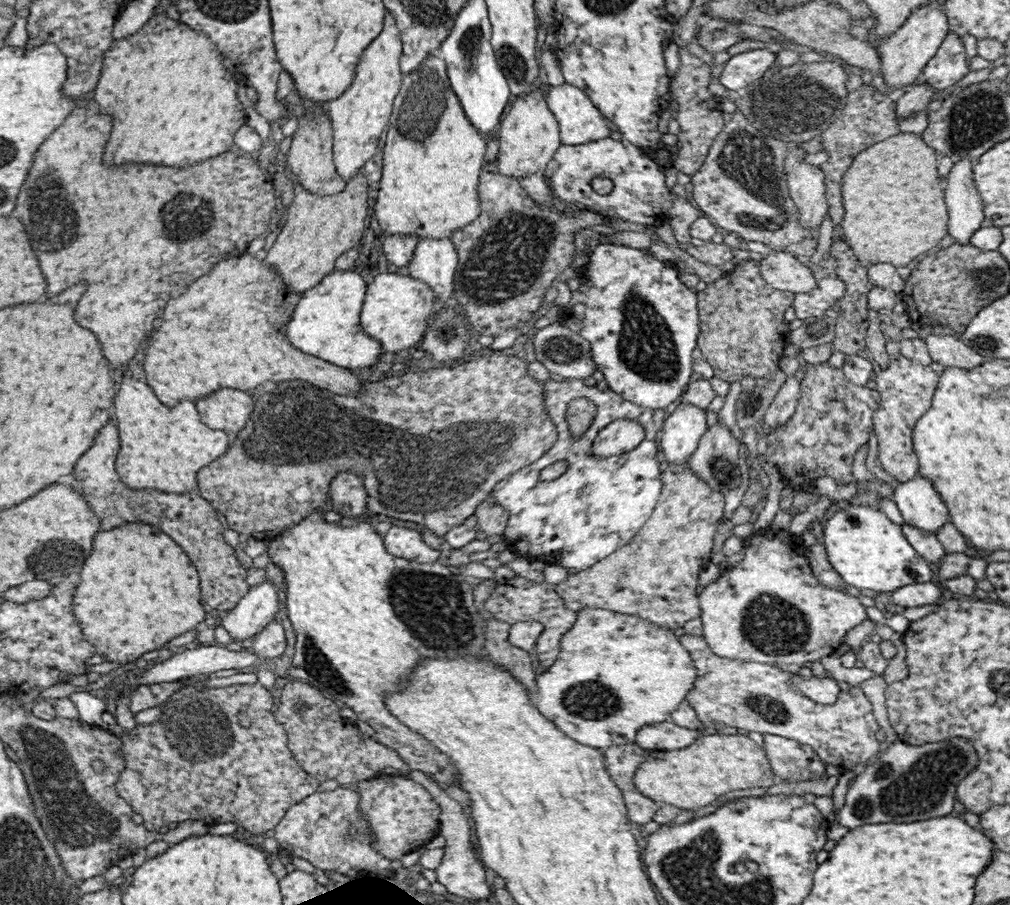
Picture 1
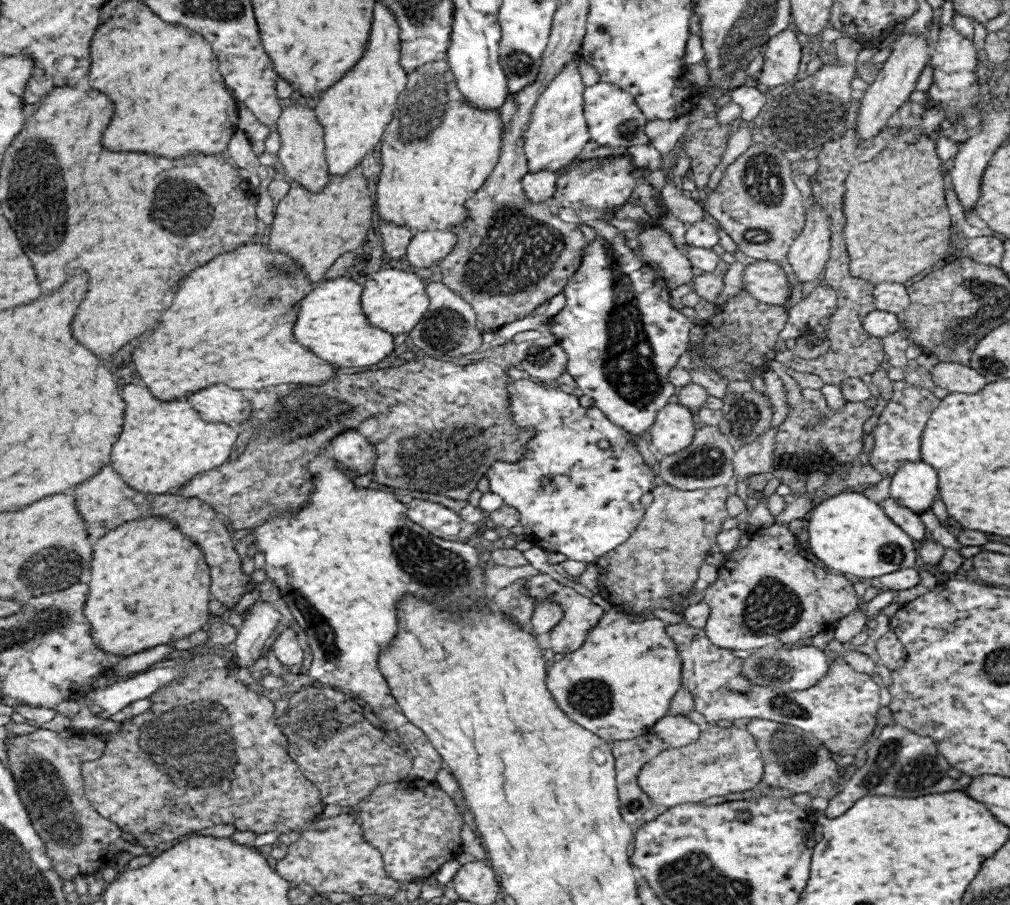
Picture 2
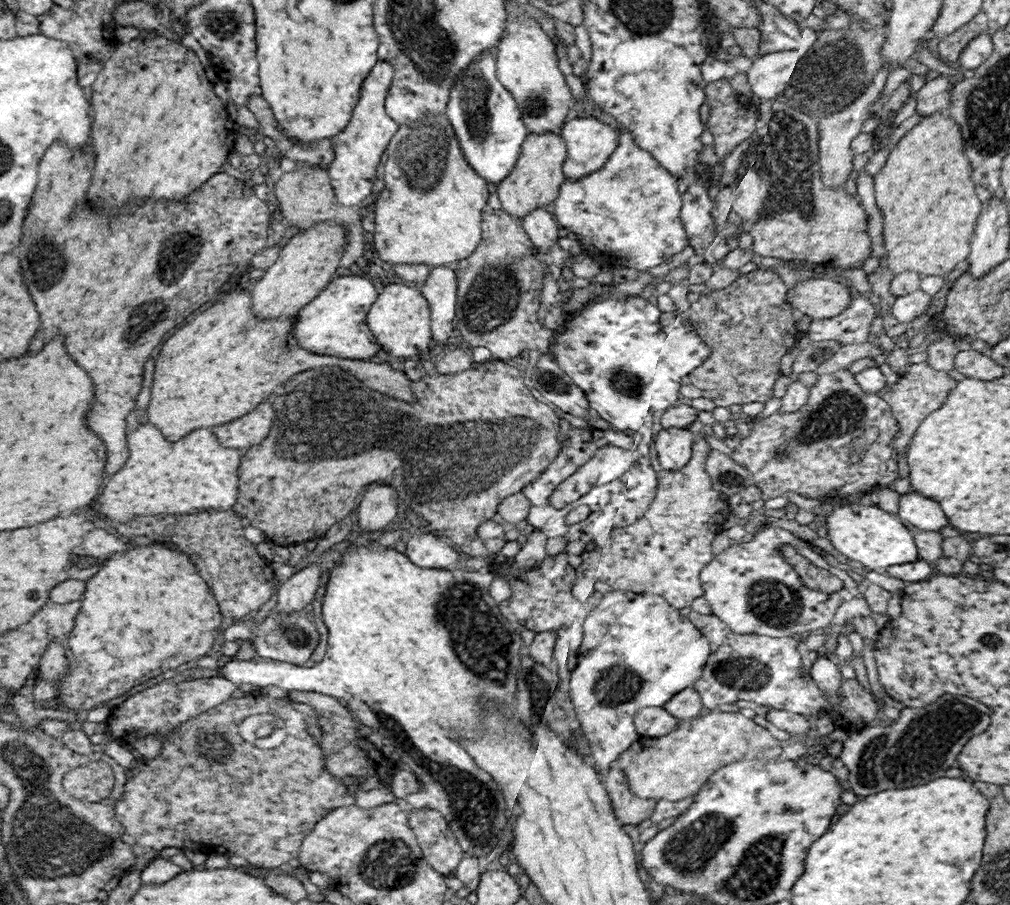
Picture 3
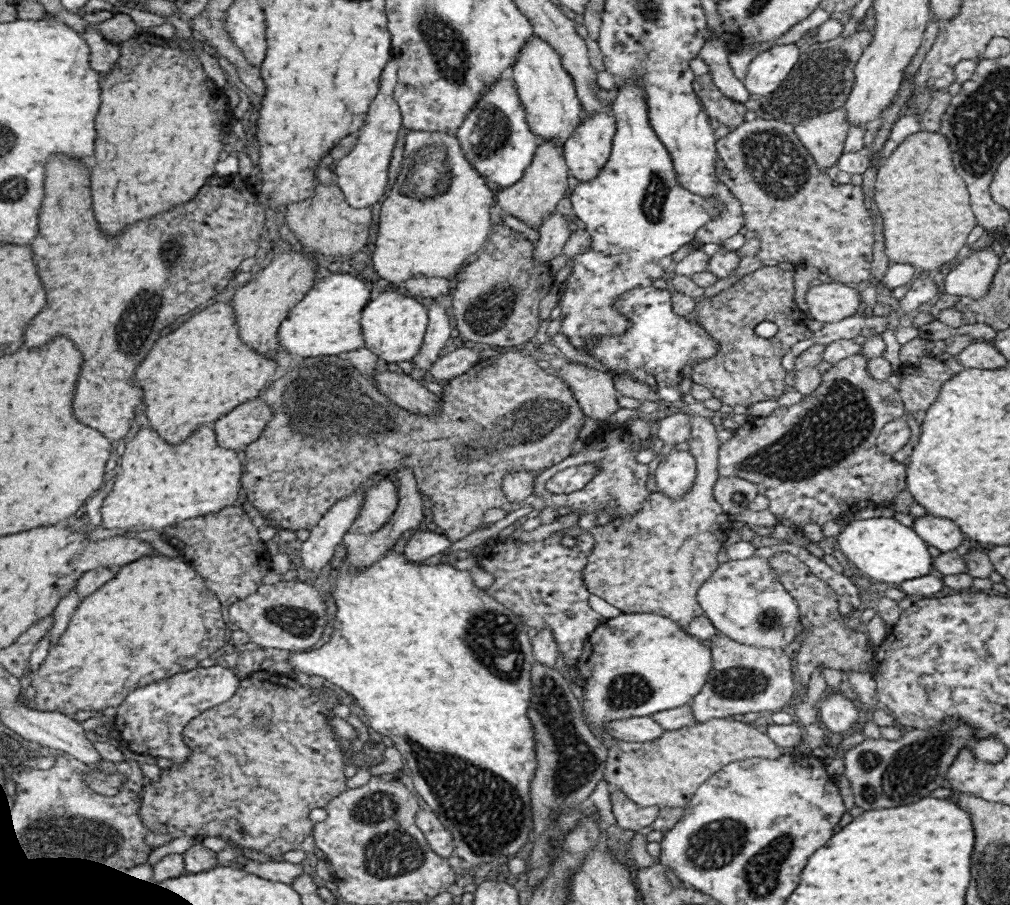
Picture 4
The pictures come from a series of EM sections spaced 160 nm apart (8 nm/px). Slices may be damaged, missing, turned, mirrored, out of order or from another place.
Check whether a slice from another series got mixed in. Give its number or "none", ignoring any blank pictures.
none

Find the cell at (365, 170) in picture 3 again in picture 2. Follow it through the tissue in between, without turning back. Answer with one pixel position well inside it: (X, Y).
(354, 112)

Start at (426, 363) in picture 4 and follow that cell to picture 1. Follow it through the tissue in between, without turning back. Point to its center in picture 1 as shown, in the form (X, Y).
(434, 261)

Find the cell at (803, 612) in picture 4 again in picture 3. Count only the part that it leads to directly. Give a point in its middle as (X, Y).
(822, 581)

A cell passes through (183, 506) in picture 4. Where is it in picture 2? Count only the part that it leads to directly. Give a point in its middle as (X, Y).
(164, 445)

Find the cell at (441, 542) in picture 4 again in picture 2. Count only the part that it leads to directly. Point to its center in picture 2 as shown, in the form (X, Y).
(440, 521)

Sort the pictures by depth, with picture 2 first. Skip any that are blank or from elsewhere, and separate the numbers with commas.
2, 1, 3, 4

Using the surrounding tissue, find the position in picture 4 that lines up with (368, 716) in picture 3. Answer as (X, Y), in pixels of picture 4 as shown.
(363, 701)

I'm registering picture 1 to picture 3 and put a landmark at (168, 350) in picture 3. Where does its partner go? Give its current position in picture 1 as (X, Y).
(170, 321)

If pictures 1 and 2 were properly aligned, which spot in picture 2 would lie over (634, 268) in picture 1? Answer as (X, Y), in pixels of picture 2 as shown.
(630, 284)

